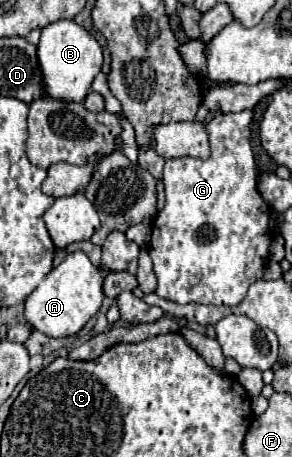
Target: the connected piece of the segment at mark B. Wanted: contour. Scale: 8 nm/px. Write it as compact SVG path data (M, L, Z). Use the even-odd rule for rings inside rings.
M56 21L42 29L42 37L36 45L38 67L42 73L42 95L56 101L84 101L94 77L102 69L102 47L98 41L74 21Z

